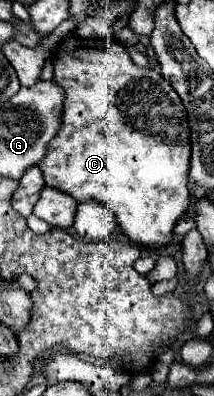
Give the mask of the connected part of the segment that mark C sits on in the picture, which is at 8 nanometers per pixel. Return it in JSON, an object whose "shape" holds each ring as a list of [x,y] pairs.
{"shape":[[[66,38],[60,42],[58,50],[56,50],[56,58],[54,58],[56,66],[54,68],[54,76],[52,82],[58,84],[64,90],[64,112],[62,112],[62,124],[60,130],[56,132],[54,140],[50,140],[48,144],[48,152],[44,156],[44,160],[38,164],[38,168],[44,174],[44,182],[50,188],[62,190],[66,194],[70,194],[76,202],[100,202],[106,204],[114,216],[116,222],[122,230],[122,234],[126,234],[132,242],[136,244],[144,244],[144,246],[164,246],[170,236],[172,236],[172,228],[176,224],[176,220],[186,212],[188,208],[188,198],[190,198],[190,190],[188,190],[188,160],[190,160],[190,128],[188,128],[188,118],[186,118],[186,110],[182,106],[180,96],[174,92],[174,88],[156,72],[156,70],[148,70],[148,68],[140,68],[132,62],[130,54],[126,52],[126,48],[116,42],[116,40],[82,40],[82,38]]]}

